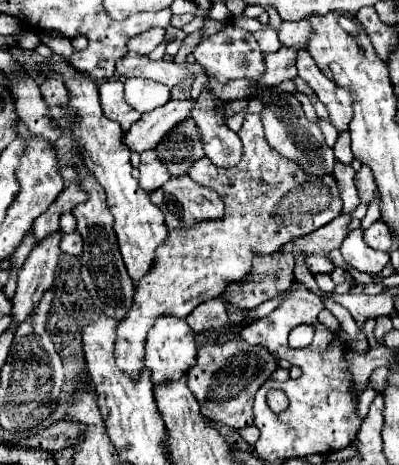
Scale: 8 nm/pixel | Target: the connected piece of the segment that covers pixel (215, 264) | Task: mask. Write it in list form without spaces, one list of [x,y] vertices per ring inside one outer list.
[[[258,113],[244,115],[238,137],[244,143],[244,151],[236,167],[216,167],[203,157],[188,169],[188,177],[220,195],[226,211],[224,217],[216,221],[198,221],[190,227],[168,229],[168,237],[156,249],[150,273],[136,285],[132,307],[118,325],[116,361],[120,369],[130,375],[140,373],[146,333],[158,313],[178,313],[178,317],[186,317],[200,303],[222,295],[226,285],[242,281],[250,273],[254,257],[276,253],[284,243],[314,233],[342,211],[334,175],[310,177],[302,165],[274,151],[264,137],[262,117]]]

